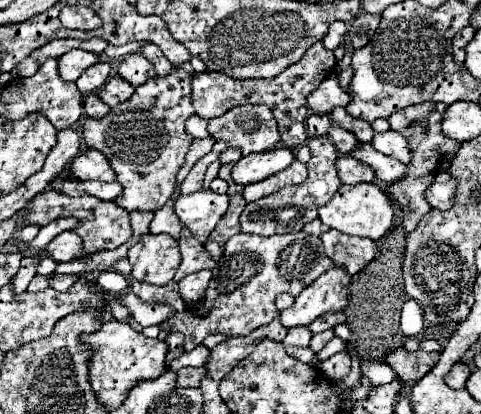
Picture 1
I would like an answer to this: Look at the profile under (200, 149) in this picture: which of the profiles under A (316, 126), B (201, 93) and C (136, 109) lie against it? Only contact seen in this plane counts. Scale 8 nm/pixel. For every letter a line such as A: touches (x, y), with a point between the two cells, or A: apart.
A: apart
B: apart
C: touches (185, 155)

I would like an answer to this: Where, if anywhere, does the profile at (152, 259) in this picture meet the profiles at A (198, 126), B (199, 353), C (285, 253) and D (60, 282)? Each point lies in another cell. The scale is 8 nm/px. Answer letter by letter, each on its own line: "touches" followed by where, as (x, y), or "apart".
A: apart
B: apart
C: touches (151, 283)
D: apart

